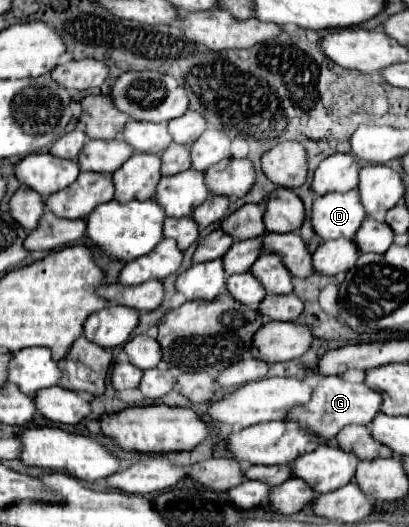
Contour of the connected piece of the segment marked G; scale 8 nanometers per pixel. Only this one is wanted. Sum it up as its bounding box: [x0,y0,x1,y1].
[289,376,383,444]

